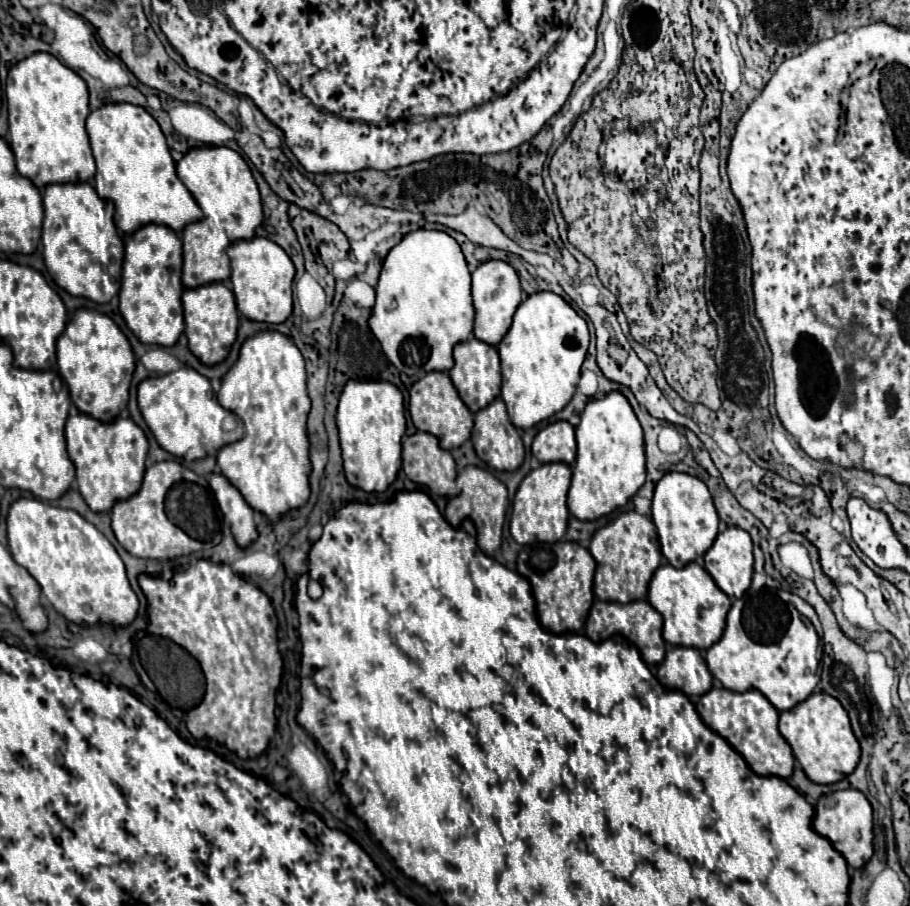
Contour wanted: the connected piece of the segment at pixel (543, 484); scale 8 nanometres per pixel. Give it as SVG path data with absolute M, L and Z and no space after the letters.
M545 463L537 469L533 469L519 485L513 509L511 509L511 521L509 529L517 543L555 543L565 535L569 509L567 509L567 489L571 483L571 469L565 463Z

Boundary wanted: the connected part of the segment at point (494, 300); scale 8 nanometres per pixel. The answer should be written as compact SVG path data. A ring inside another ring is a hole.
M487 261L473 271L473 305L475 305L475 337L489 345L497 345L511 327L513 313L521 303L521 285L515 269L507 261Z

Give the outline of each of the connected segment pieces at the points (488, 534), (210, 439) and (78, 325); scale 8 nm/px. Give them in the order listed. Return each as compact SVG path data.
M467 465L465 469L461 469L461 473L457 477L457 487L461 489L461 493L449 499L449 503L445 507L445 519L453 527L457 527L463 519L471 519L477 529L477 545L481 547L481 551L485 555L493 555L501 545L501 531L503 531L505 513L507 513L507 505L509 505L507 487L495 475L491 475L487 469L481 469L475 465Z
M181 367L167 375L143 379L139 383L137 397L139 397L139 409L143 413L143 419L151 429L151 433L155 435L157 443L171 455L181 457L185 461L201 459L207 453L217 451L223 445L241 439L243 435L241 423L237 423L233 431L225 431L221 427L223 419L229 417L231 413L219 405L209 379L191 367Z
M77 309L57 339L57 367L69 387L71 401L81 413L99 421L113 421L115 415L127 407L135 355L127 337L109 315L95 309Z

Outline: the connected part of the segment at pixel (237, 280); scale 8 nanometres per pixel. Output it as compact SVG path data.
M265 237L235 241L227 249L227 255L231 259L231 285L239 313L253 321L265 323L285 321L293 309L291 283L295 277L295 267L289 255L281 247L277 247L277 243Z

